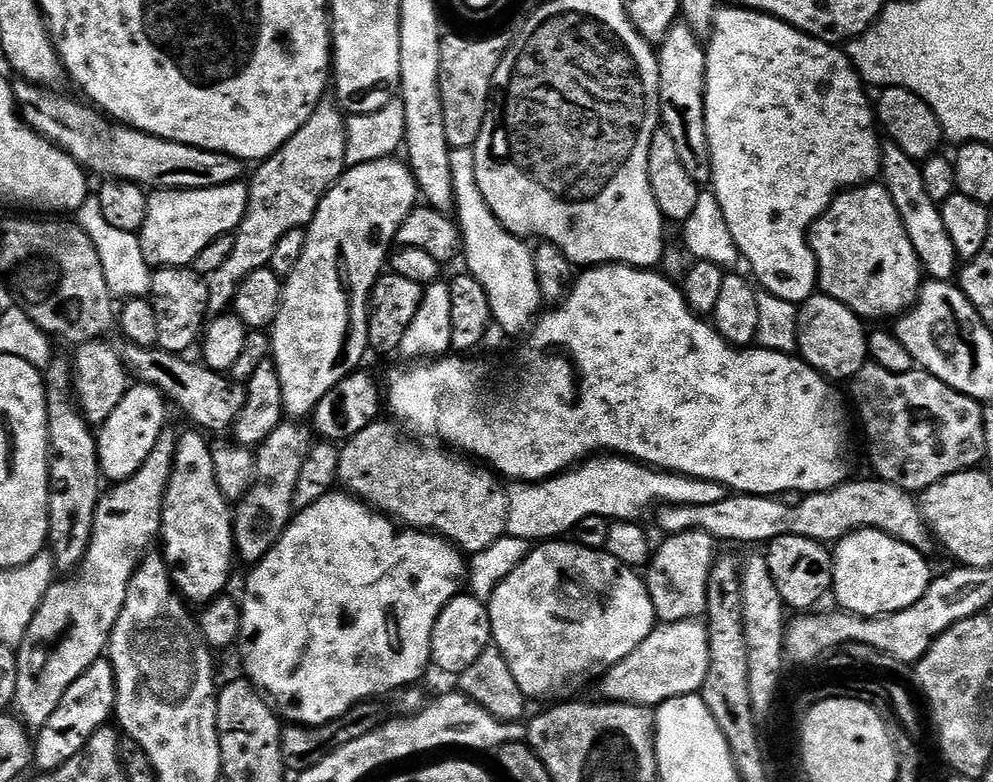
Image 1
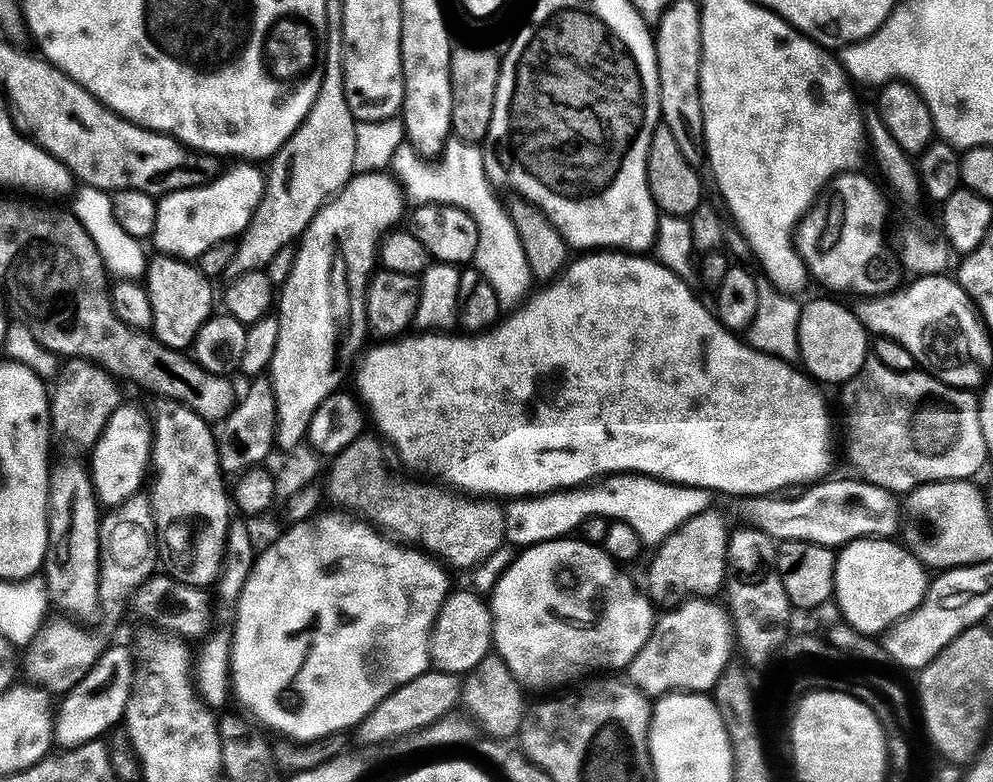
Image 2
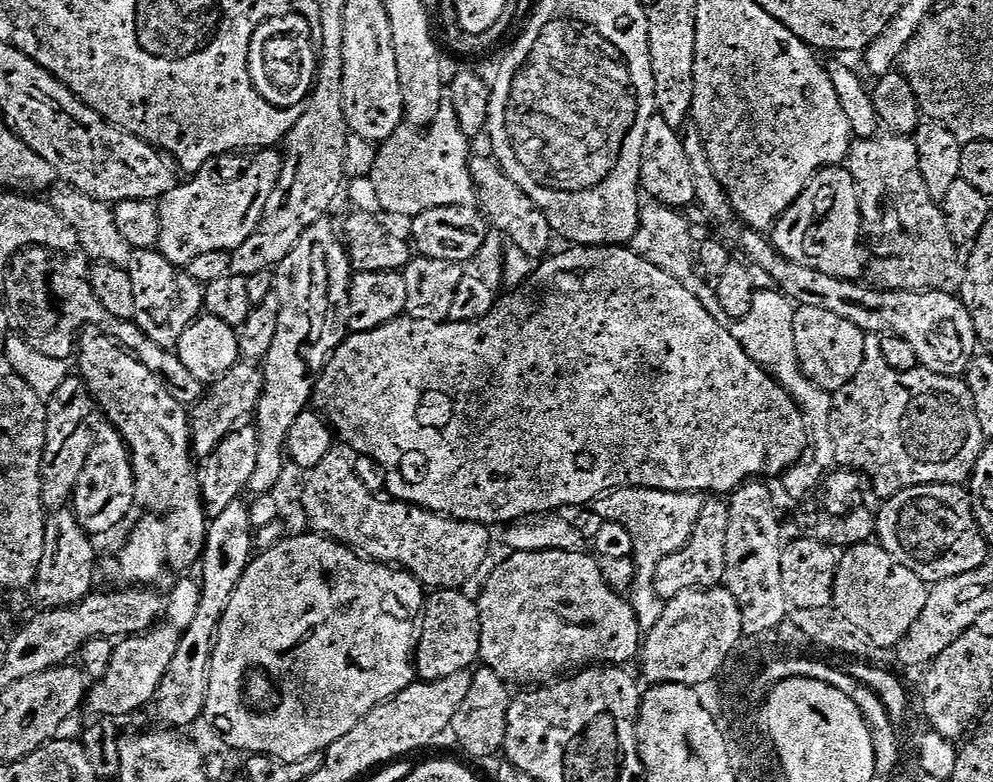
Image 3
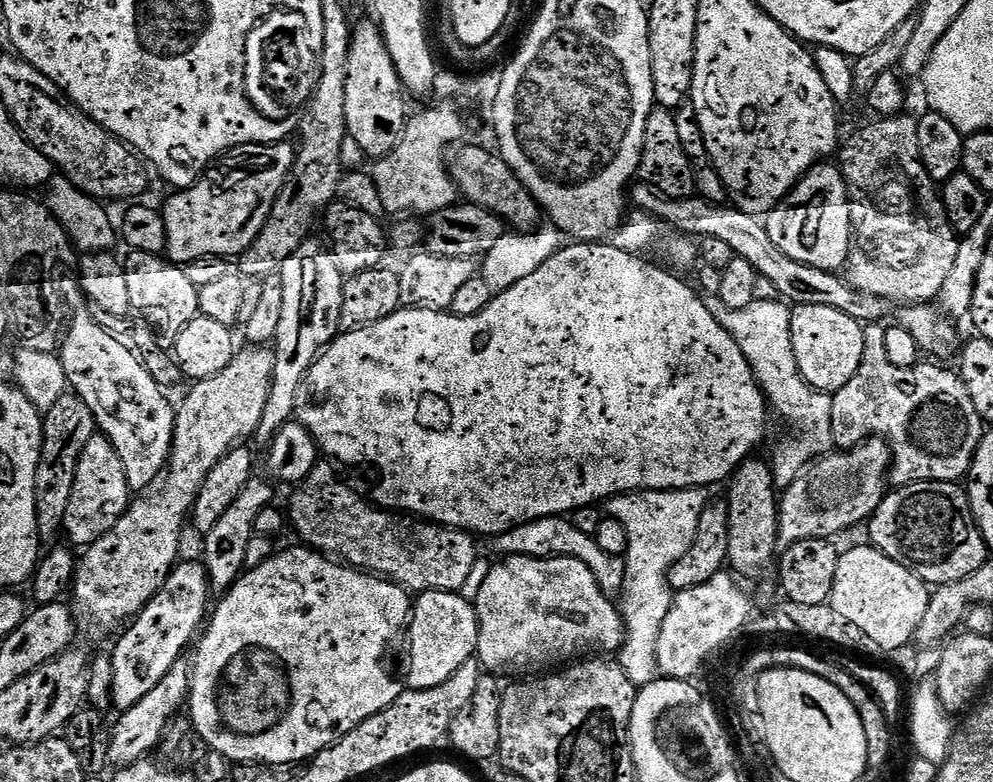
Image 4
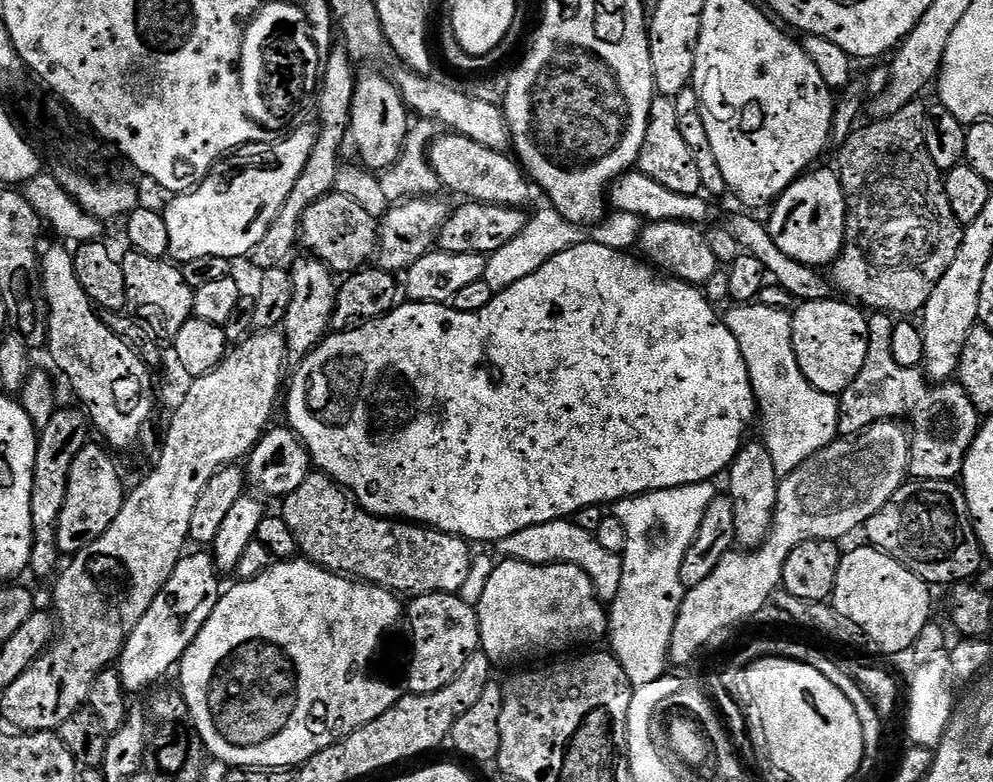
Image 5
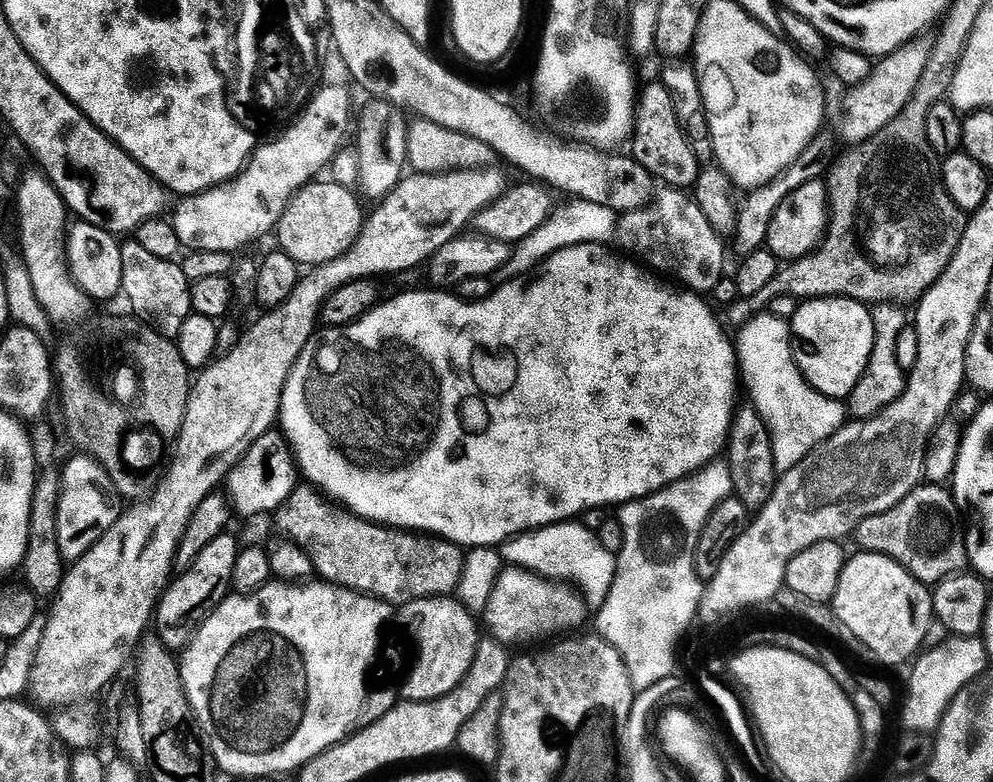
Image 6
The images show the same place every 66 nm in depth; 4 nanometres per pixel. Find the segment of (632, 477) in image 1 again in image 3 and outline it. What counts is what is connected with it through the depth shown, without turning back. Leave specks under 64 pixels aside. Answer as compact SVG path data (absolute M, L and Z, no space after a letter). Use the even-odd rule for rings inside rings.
M617 488L595 501L595 512L613 520L626 530L634 542L631 559L636 560L636 581L632 584L630 603L640 620L641 629L649 630L660 623L662 601L656 594L656 567L670 554L681 552L692 536L702 514L705 497L699 492L664 492L661 488Z

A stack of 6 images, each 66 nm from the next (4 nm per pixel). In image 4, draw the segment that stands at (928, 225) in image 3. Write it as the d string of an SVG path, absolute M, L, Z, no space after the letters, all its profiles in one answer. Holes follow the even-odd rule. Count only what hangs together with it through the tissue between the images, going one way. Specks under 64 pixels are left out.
M907 114L892 115L889 118L880 118L876 121L877 124L868 124L864 128L864 144L868 148L860 148L860 140L856 136L852 136L848 140L848 148L841 147L838 152L838 167L840 172L844 176L850 176L850 174L878 174L878 168L876 164L882 162L890 162L890 156L896 158L900 156L900 160L904 160L904 166L908 168L910 174L916 174L916 184L922 188L922 204L928 208L928 212L934 216L934 222L936 222L936 236L938 236L938 242L936 242L936 250L934 252L926 252L924 258L920 260L918 268L906 268L906 270L890 270L890 268L882 268L882 266L876 266L872 262L868 262L860 252L858 252L858 245L853 243L851 252L848 253L848 262L846 265L846 279L850 286L854 286L854 290L862 290L862 294L874 294L878 298L886 298L892 301L896 306L907 306L910 304L927 304L935 301L940 295L942 286L946 283L946 278L950 275L950 270L954 270L954 261L958 259L958 246L960 245L961 237L952 229L952 223L950 218L946 214L944 209L944 197L941 189L932 180L926 180L925 176L922 176L920 168L918 166L918 158L922 158L922 150L918 150L918 126L916 125L917 117L906 116Z

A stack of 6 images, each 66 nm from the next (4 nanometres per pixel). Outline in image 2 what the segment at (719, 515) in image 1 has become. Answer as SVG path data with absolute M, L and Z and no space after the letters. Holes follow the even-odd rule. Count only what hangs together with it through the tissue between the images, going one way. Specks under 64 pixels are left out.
M833 478L825 479L823 482L817 482L807 490L801 491L799 494L801 496L796 496L793 500L780 500L784 498L777 498L775 495L771 496L757 496L755 498L749 499L747 501L748 504L744 508L744 512L748 515L747 523L751 525L751 527L756 528L760 532L765 532L766 535L769 536L770 539L783 542L786 540L793 540L794 542L811 542L812 544L817 544L818 546L826 546L827 548L833 550L839 550L841 548L845 548L847 544L852 544L856 540L887 540L889 538L895 537L901 531L902 528L902 504L899 499L893 493L887 492L886 490L882 490L878 486L874 486L873 484L868 484L865 480L859 478L851 478L852 480L832 480Z

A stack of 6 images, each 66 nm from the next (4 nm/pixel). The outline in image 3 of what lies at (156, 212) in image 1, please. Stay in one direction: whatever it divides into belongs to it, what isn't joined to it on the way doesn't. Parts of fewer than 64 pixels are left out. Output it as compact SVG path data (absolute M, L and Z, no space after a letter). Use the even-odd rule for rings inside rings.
M275 147L248 150L243 154L225 154L214 156L200 167L200 171L191 177L192 180L177 184L174 190L165 194L159 201L162 218L162 234L158 251L172 264L187 266L198 254L210 254L210 250L233 252L262 222L262 214L266 210L266 202L270 202L270 194L274 194L274 186L278 186L278 178L284 165L283 155Z

